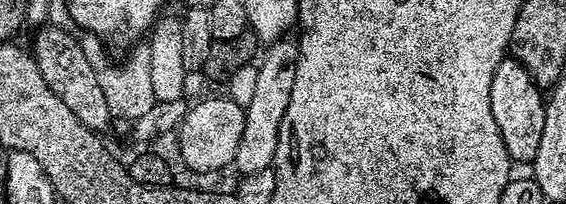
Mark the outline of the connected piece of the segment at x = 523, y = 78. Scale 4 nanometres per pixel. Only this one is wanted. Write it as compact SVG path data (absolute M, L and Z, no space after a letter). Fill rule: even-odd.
M504 59L492 75L490 98L492 119L496 119L496 127L500 127L500 139L504 139L511 162L534 162L536 151L540 151L540 135L544 131L546 102L543 90L538 88L532 75L518 61Z

